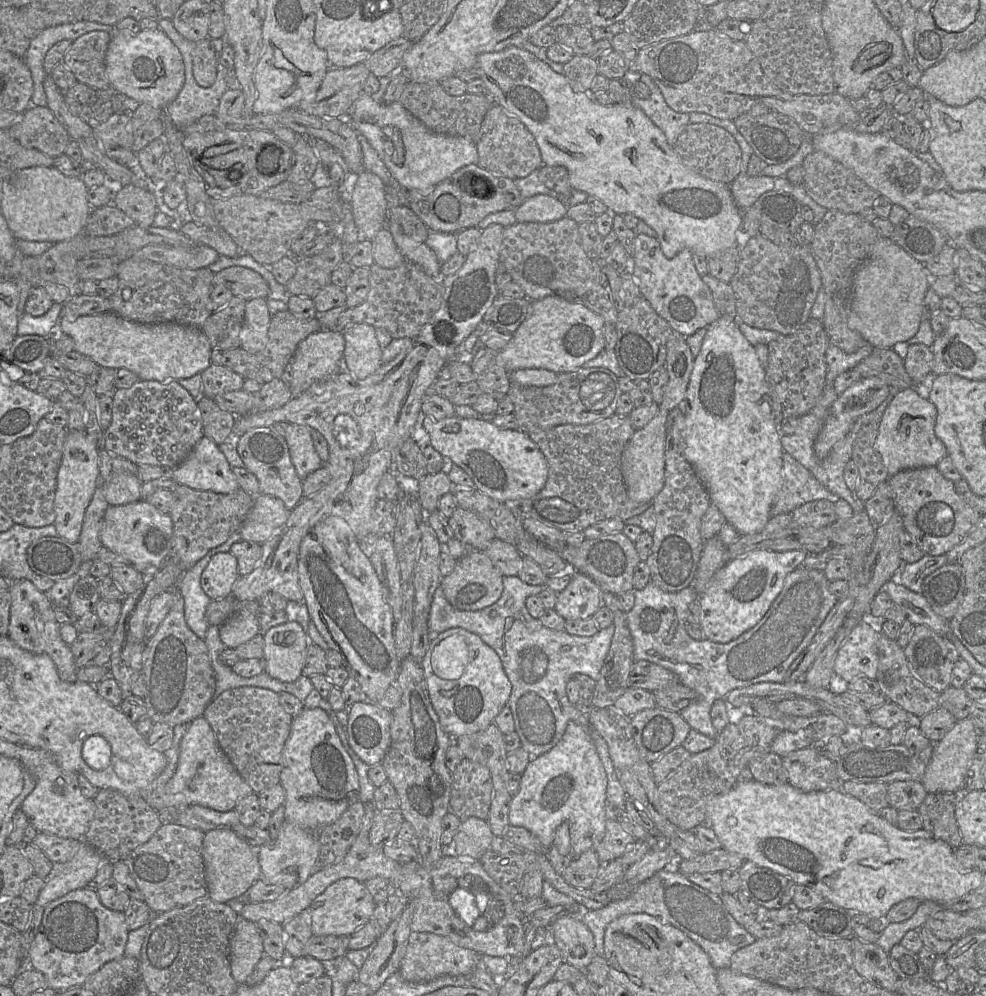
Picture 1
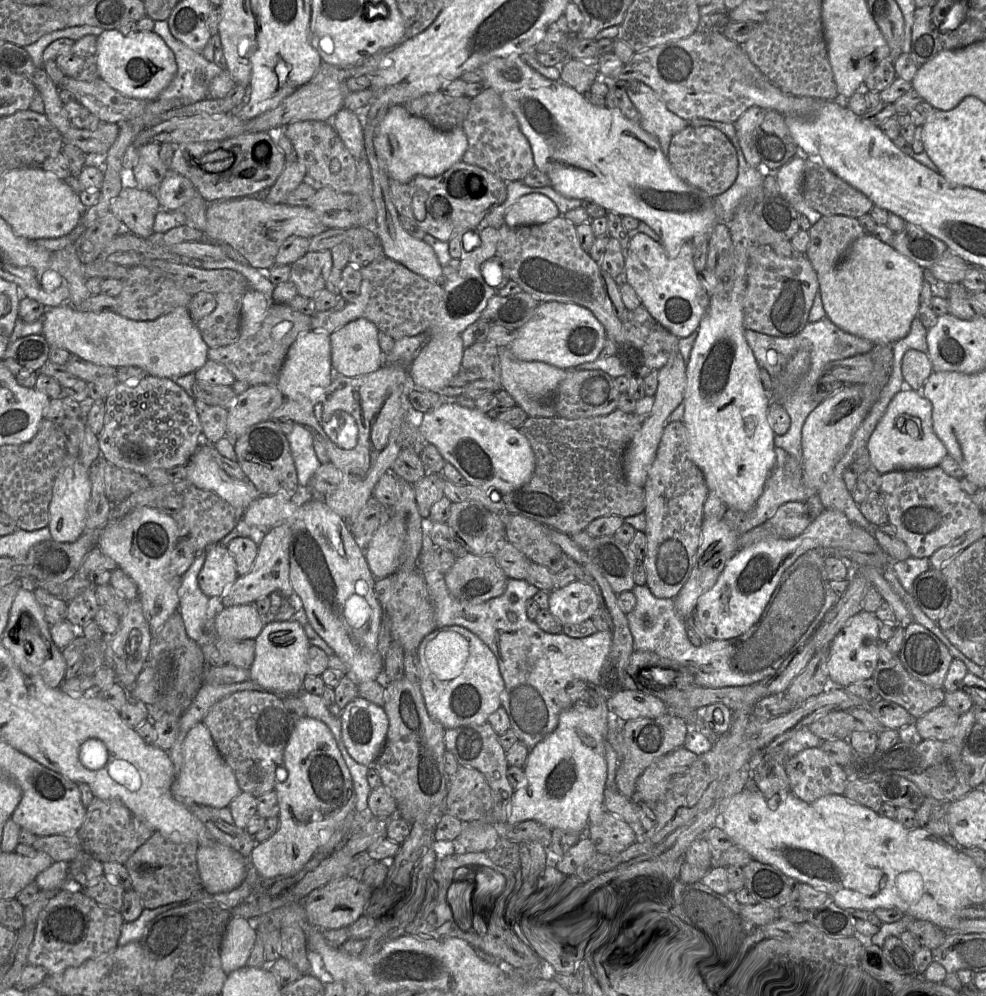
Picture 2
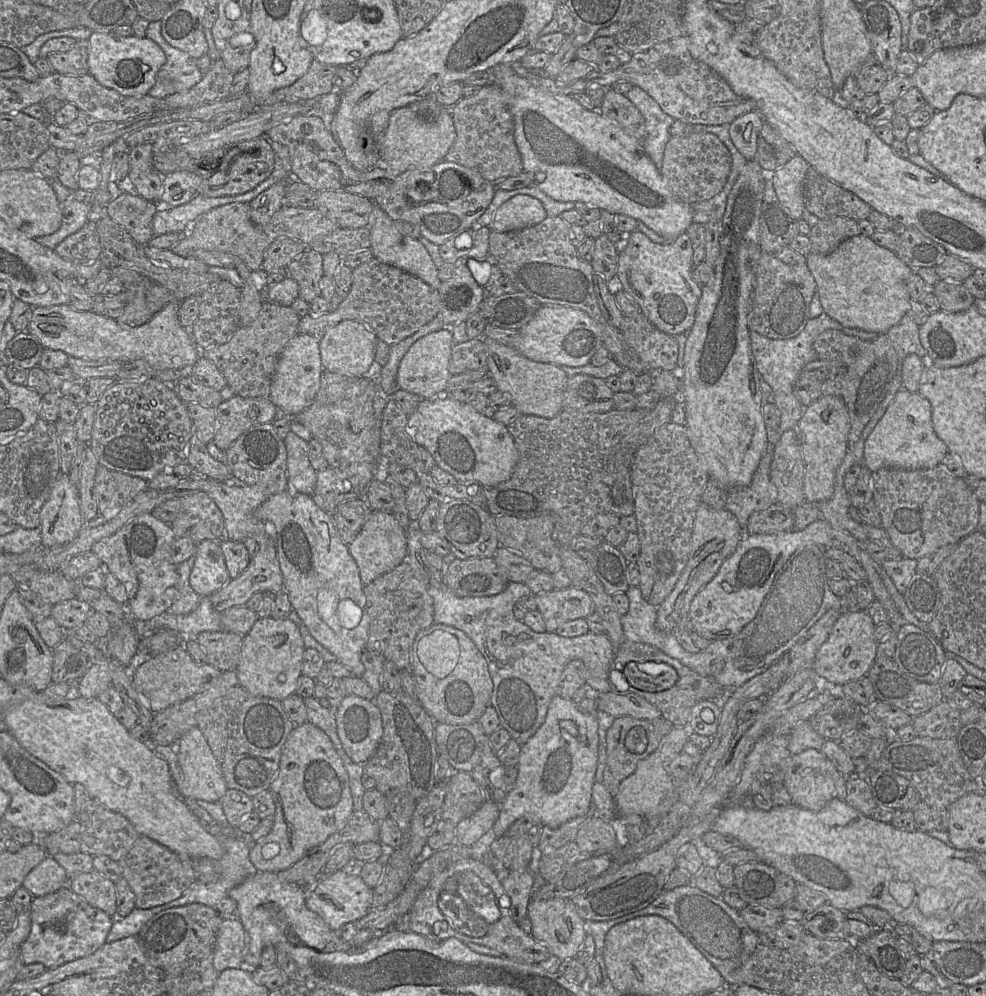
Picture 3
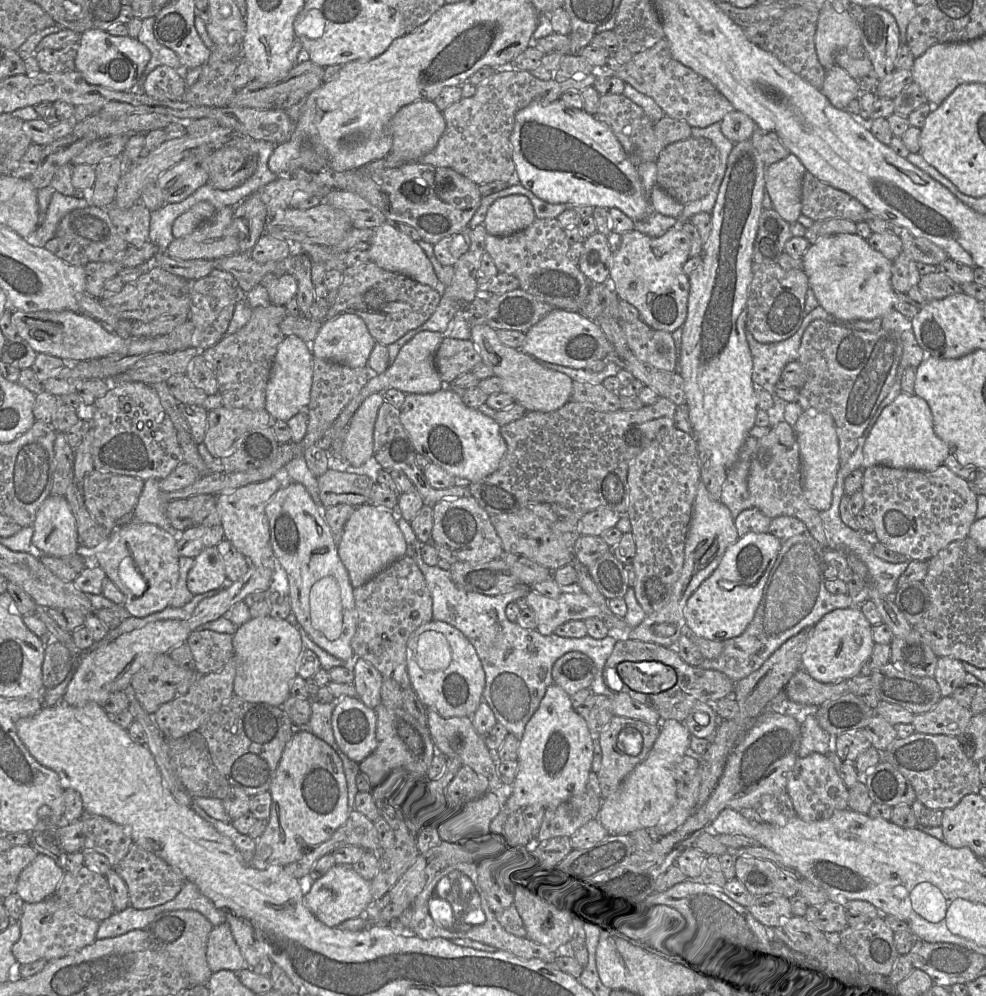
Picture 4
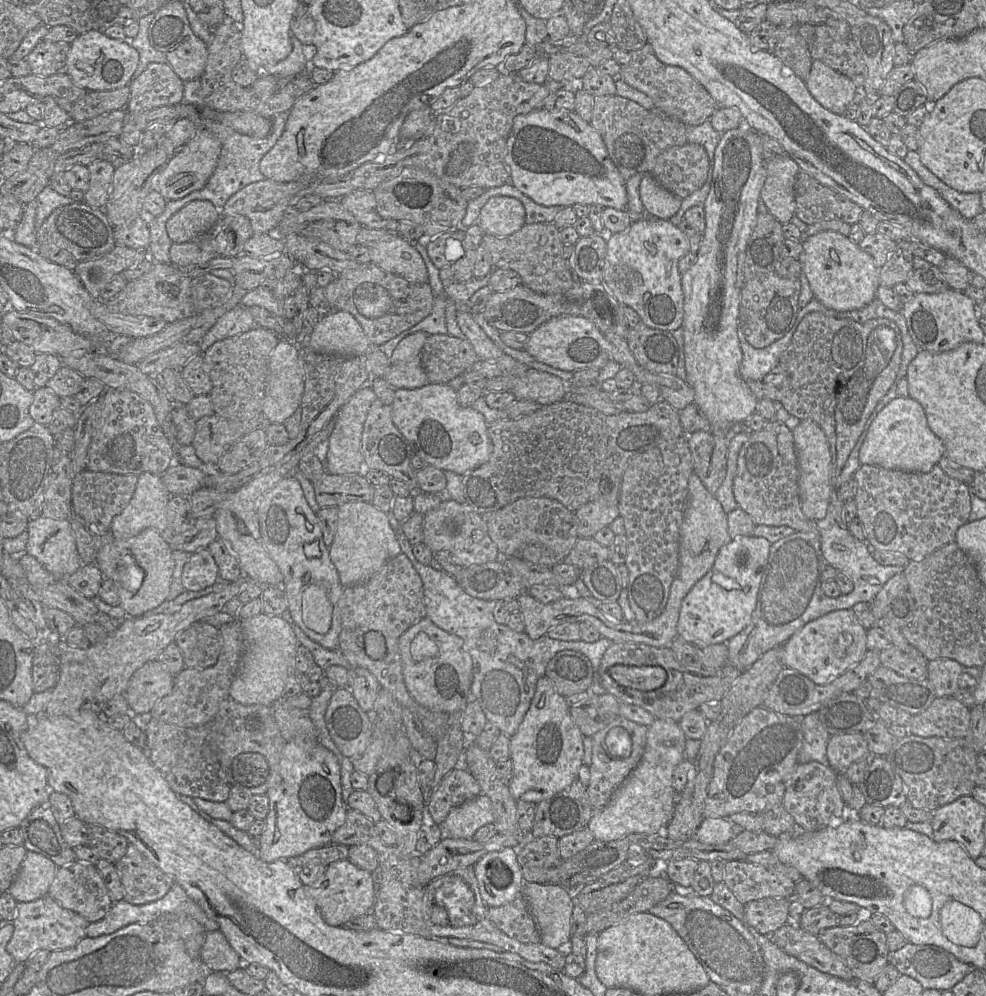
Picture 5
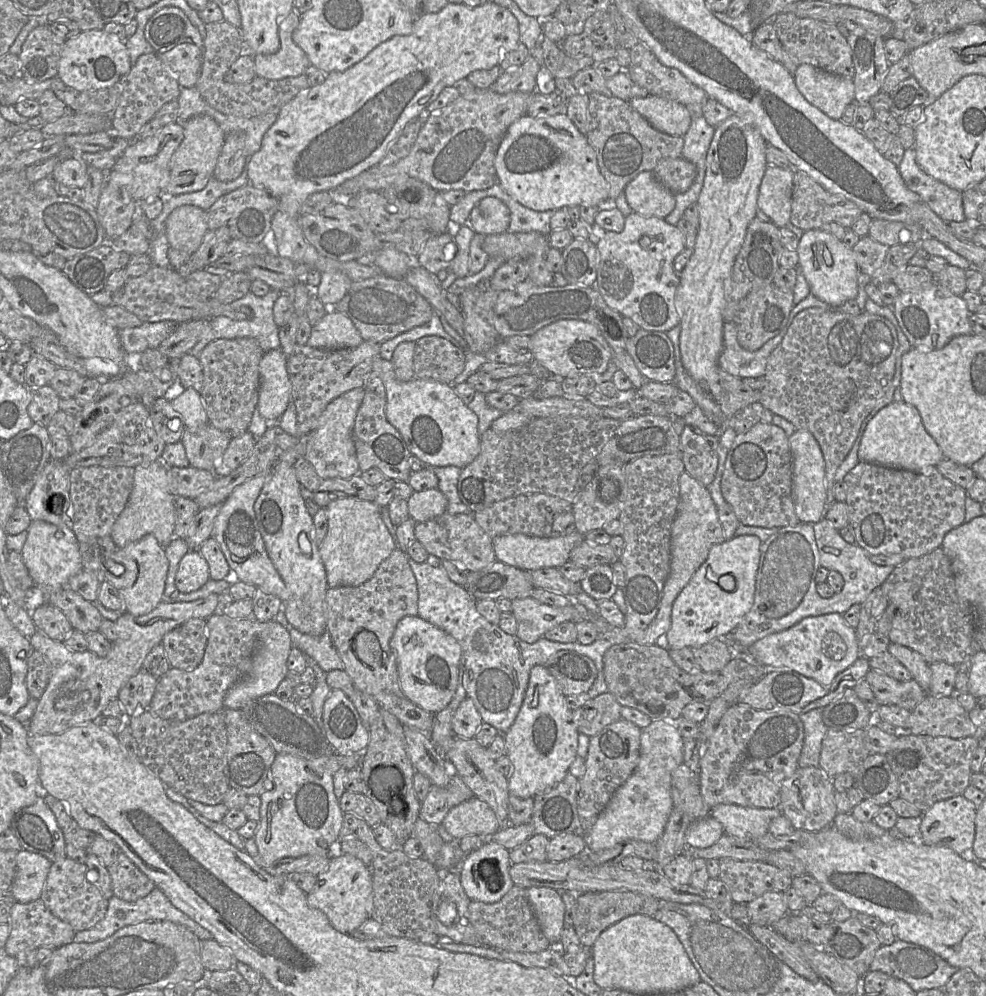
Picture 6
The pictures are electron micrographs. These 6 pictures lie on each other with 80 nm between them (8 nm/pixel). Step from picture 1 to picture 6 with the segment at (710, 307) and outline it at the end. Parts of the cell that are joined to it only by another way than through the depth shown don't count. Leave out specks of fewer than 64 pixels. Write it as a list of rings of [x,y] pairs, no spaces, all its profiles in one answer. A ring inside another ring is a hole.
[[[632,212],[625,216],[621,232],[606,231],[596,247],[598,263],[595,287],[609,307],[622,316],[631,318],[644,330],[667,332],[679,324],[676,291],[680,279],[673,268],[673,261],[685,248],[685,235],[676,225],[669,224],[662,218]]]

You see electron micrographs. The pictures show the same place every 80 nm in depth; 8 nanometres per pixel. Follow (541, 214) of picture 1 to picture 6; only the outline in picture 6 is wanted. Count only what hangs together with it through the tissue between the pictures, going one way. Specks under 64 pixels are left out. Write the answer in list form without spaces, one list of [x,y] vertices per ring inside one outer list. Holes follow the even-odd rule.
[[[485,197],[471,210],[468,223],[475,233],[484,235],[507,232],[510,211],[505,203],[496,197]]]

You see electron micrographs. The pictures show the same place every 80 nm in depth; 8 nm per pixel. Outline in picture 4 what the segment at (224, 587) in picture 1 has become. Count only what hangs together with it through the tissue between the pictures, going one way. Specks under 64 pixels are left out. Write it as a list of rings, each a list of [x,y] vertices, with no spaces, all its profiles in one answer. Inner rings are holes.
[[[216,546],[204,548],[195,558],[187,575],[187,587],[193,594],[202,594],[222,587],[227,581],[222,557]]]

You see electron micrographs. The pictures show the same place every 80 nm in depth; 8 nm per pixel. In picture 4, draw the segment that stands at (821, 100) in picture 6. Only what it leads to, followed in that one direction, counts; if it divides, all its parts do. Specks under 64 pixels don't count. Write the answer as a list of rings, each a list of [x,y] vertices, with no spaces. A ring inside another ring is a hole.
[[[834,64],[826,70],[820,91],[835,108],[844,110],[851,100],[859,98],[859,89],[847,72]]]

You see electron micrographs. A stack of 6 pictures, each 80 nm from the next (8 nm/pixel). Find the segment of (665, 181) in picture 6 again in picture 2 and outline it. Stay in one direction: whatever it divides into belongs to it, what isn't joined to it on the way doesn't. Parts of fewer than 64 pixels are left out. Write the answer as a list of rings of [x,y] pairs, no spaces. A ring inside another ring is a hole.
[[[687,125],[671,138],[667,159],[673,172],[687,184],[694,186],[710,197],[725,192],[738,175],[736,149],[728,137],[711,126]]]

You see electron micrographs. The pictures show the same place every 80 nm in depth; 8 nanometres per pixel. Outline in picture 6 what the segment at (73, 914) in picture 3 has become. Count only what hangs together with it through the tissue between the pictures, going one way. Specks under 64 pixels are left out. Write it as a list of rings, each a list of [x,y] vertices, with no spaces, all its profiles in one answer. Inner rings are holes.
[[[41,899],[26,904],[16,902],[12,905],[10,934],[5,944],[6,953],[13,957],[24,955],[39,947],[59,948],[74,941],[76,931],[70,924],[54,916]]]

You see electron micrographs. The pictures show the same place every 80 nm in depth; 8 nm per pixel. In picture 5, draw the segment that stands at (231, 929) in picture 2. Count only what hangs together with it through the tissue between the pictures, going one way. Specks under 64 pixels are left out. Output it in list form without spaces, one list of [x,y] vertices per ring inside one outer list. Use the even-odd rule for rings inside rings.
[[[218,929],[206,933],[200,958],[208,971],[229,973],[245,968],[248,962],[240,959],[224,934]]]

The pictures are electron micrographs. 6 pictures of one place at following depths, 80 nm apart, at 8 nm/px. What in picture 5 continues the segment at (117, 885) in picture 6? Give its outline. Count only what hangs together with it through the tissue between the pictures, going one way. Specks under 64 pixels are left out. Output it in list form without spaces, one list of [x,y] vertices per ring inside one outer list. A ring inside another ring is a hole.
[[[128,844],[125,855],[115,868],[124,888],[124,900],[142,905],[164,897],[175,881],[148,860],[134,845]]]

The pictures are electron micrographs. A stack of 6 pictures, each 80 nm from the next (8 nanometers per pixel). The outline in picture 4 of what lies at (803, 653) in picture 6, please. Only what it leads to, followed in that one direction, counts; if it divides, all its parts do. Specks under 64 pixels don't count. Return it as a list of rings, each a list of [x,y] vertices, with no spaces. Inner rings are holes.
[[[860,607],[836,609],[823,616],[809,629],[801,669],[820,683],[835,683],[857,677],[870,657],[874,641],[872,626]]]

